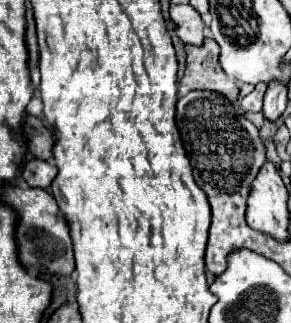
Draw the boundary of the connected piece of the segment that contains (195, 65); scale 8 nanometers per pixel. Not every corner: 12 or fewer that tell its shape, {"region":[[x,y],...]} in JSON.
{"region":[[206,35],[186,45],[180,85],[216,91],[232,103],[238,85],[220,69],[218,45]]}

